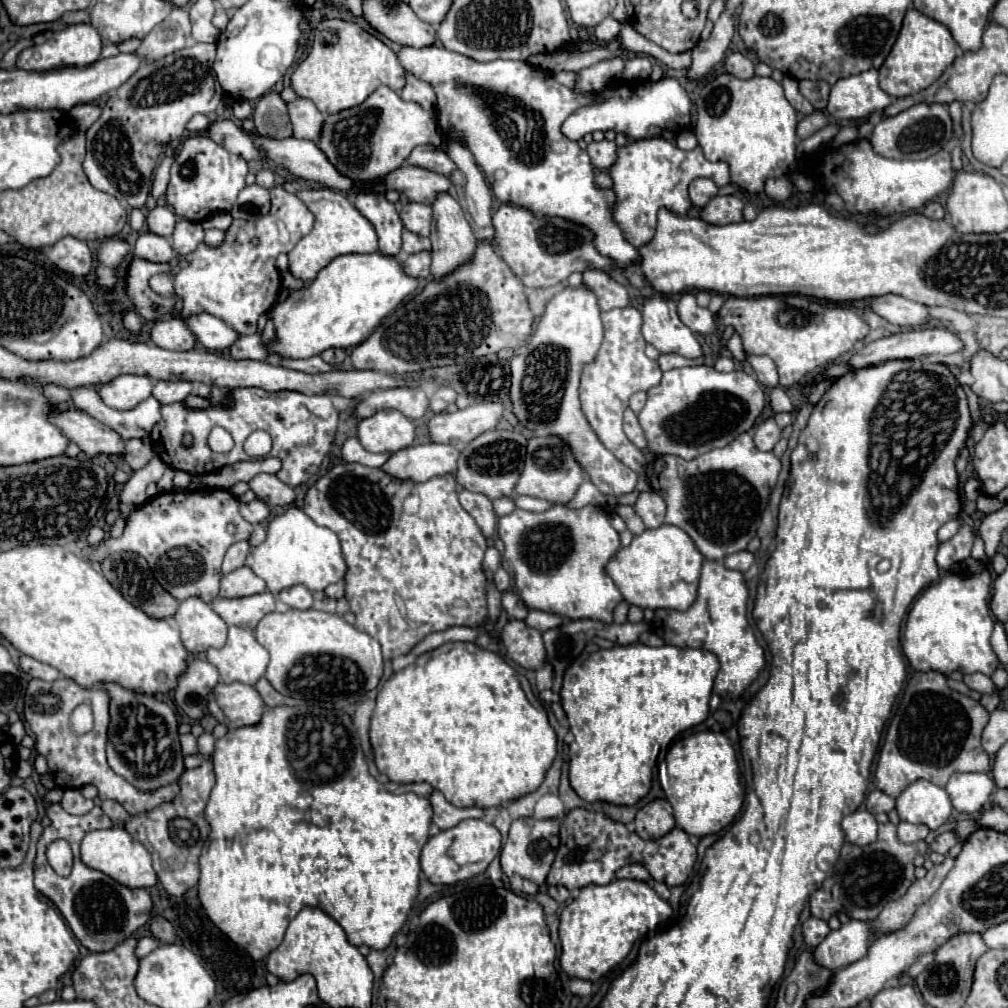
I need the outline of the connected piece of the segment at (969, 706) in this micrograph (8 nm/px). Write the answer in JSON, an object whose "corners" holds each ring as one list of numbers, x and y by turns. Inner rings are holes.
{"corners":[[917,672,887,726,873,778,875,786,897,798,919,778,945,786,955,772,989,772,991,760,981,748,981,732,987,722,989,712,969,696,951,690,941,672]]}

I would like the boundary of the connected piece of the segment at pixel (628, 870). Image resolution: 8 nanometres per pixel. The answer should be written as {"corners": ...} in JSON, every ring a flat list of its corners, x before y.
{"corners":[[627,864,621,870,617,870,617,878,633,878,633,880,643,880,649,882,651,876,641,864]]}

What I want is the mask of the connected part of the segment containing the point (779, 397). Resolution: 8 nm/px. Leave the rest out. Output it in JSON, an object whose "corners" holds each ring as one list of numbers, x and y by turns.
{"corners":[[775,388,769,396,770,406,775,413,791,412,793,406,791,406,791,400,787,398,787,394,783,392,783,388]]}

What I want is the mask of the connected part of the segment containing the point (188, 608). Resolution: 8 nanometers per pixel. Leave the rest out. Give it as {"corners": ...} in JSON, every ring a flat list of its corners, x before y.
{"corners":[[199,598,183,600,173,618,179,626,181,642,191,654,203,654,207,648,221,648,227,640,227,624]]}

